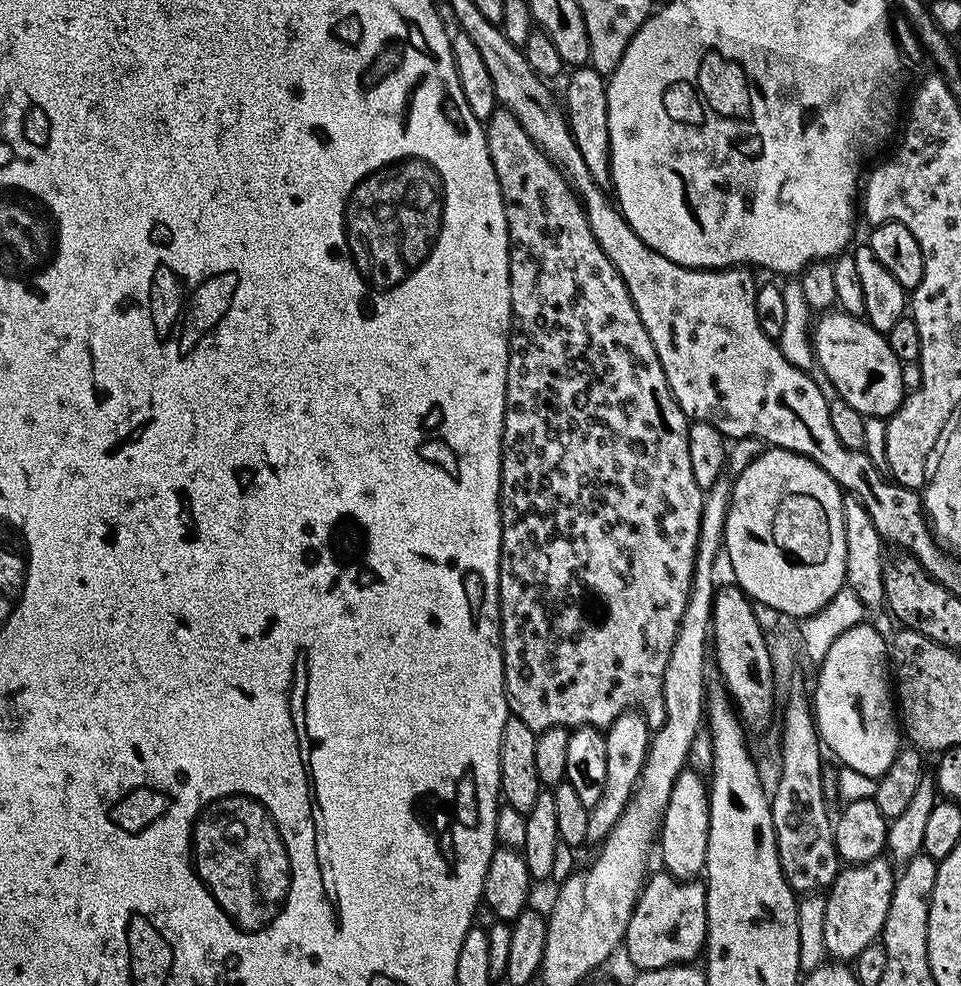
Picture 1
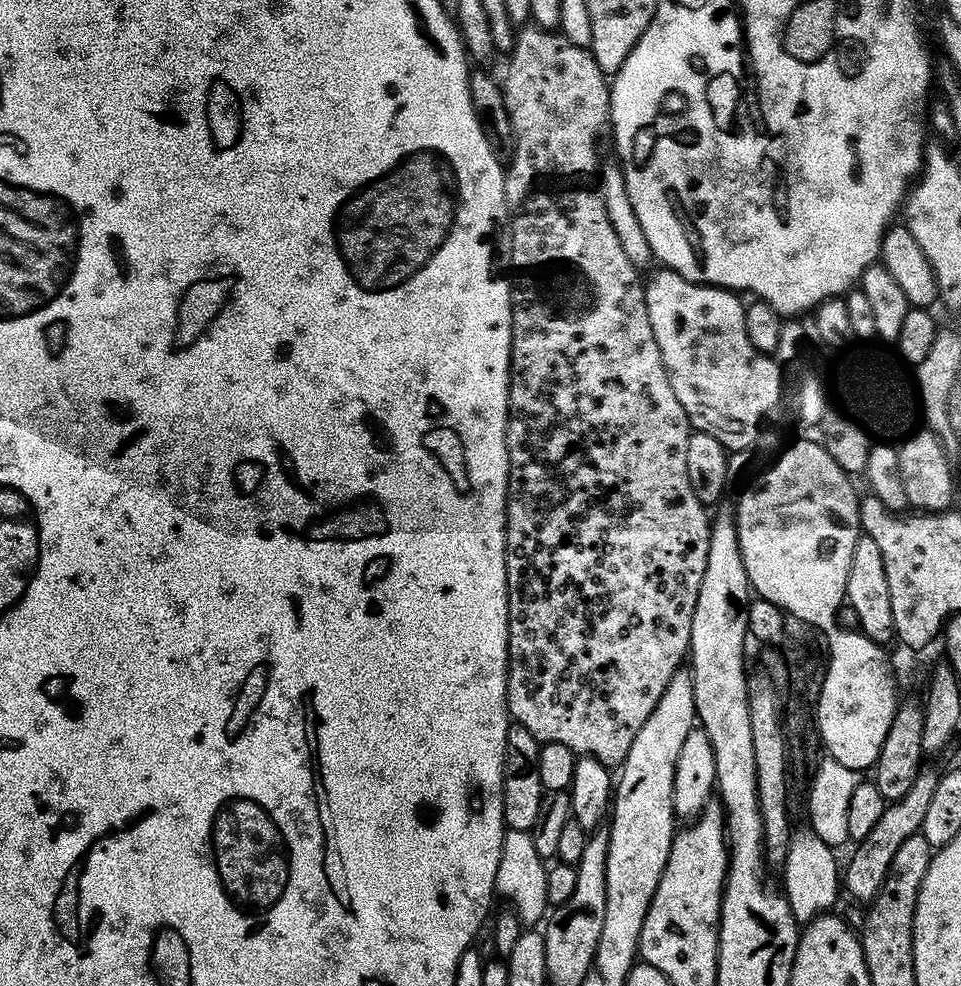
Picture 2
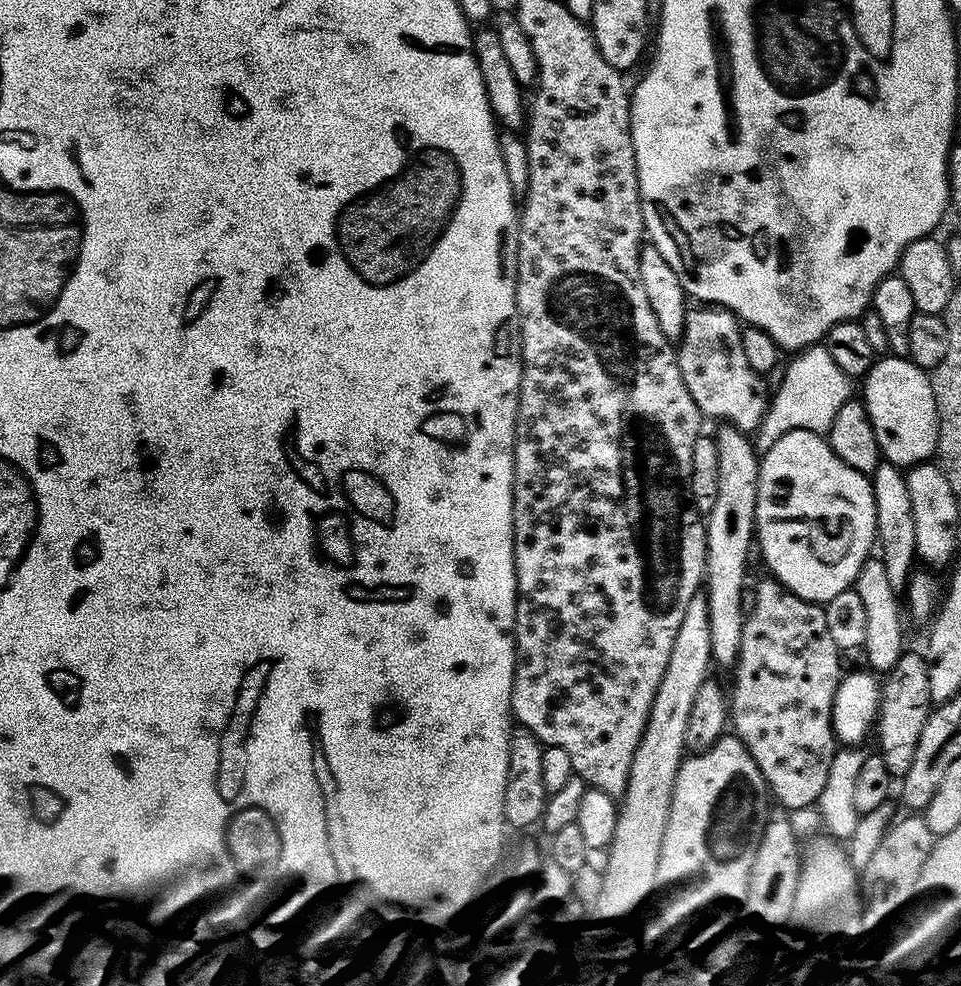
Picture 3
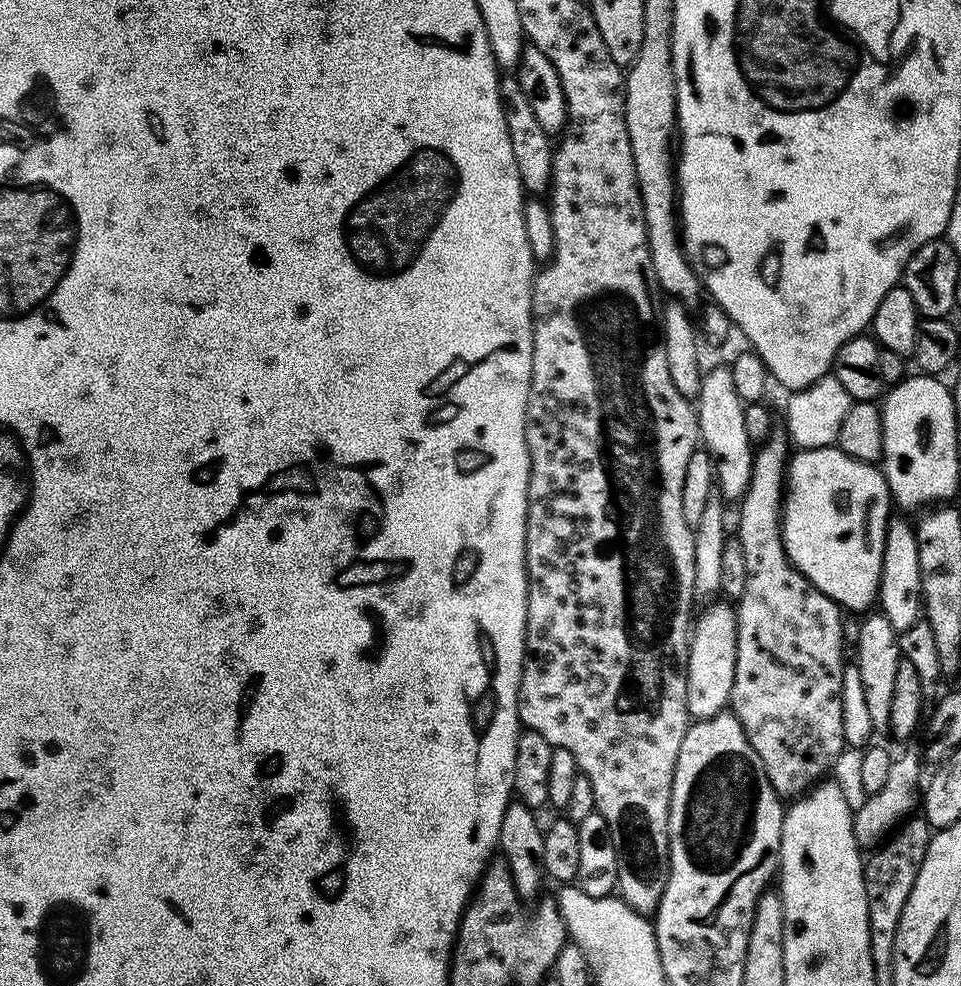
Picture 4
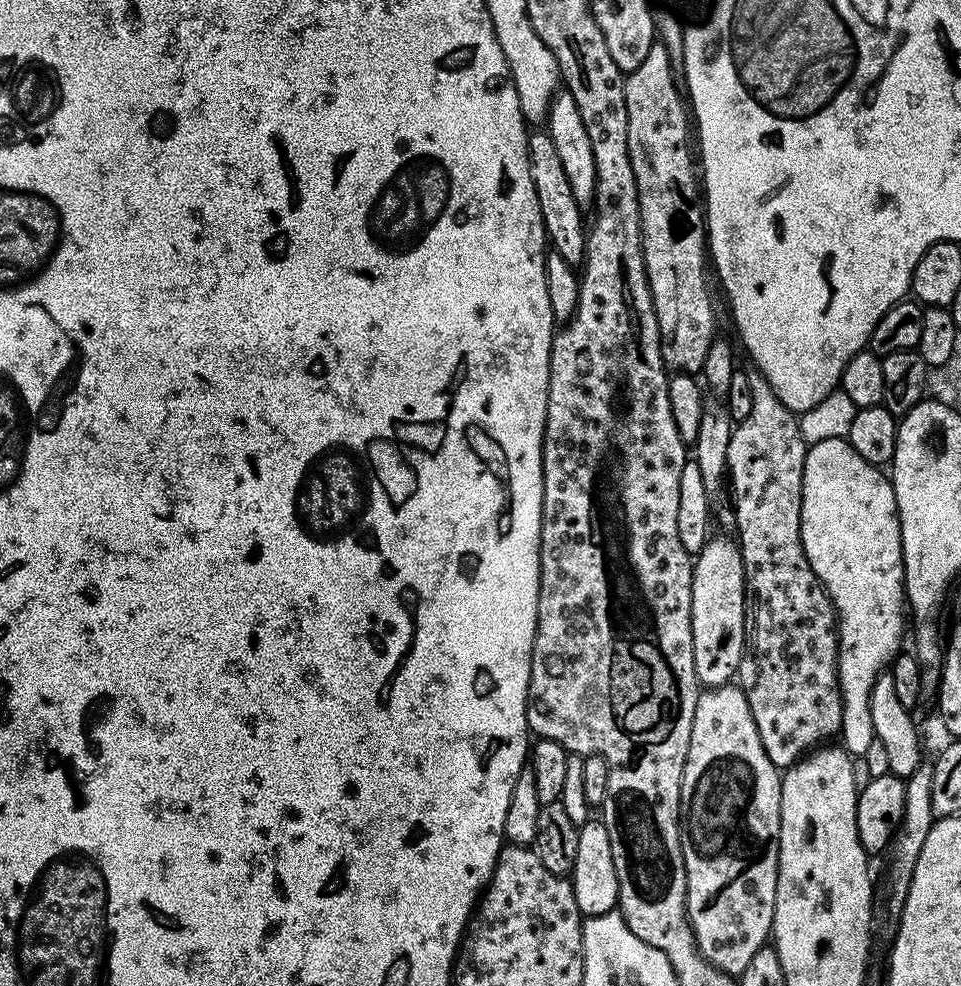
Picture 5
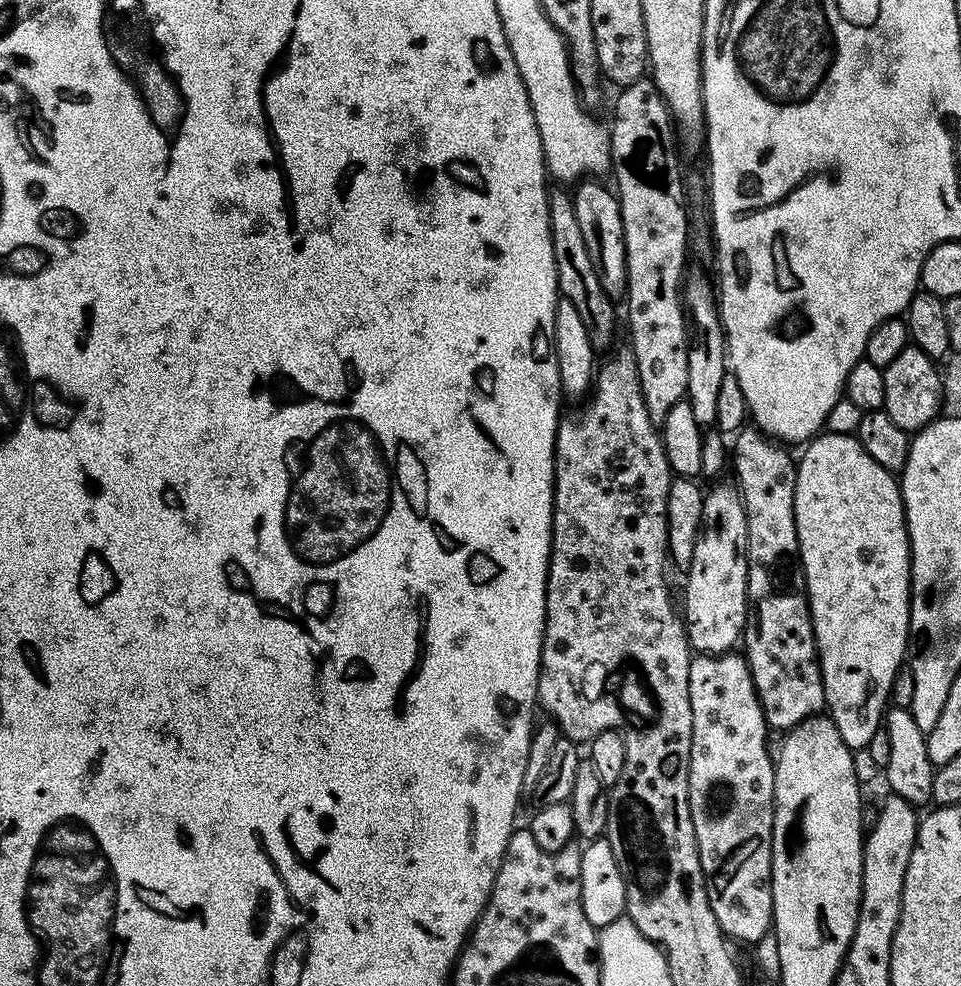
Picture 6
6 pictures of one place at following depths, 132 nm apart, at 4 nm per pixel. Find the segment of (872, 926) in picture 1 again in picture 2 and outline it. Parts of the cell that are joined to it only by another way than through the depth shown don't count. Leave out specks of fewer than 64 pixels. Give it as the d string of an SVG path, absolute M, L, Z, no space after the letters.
M921 767L918 778L914 778L914 786L902 794L902 798L891 801L882 810L882 818L878 818L878 823L866 838L862 838L853 848L852 857L842 868L842 888L845 893L849 892L856 900L870 902L878 893L886 874L890 870L890 862L894 862L894 853L898 851L898 846L906 842L906 838L917 835L922 826L922 818L926 818L926 810L930 806L930 801L934 798L934 789L938 787L940 772L937 769Z

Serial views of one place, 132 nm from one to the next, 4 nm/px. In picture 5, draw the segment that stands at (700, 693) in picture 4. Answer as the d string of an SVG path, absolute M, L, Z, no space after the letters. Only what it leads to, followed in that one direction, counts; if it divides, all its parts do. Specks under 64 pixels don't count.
M724 534L713 535L704 544L692 566L692 649L696 679L704 688L720 688L739 673L744 653L744 563L740 545Z

